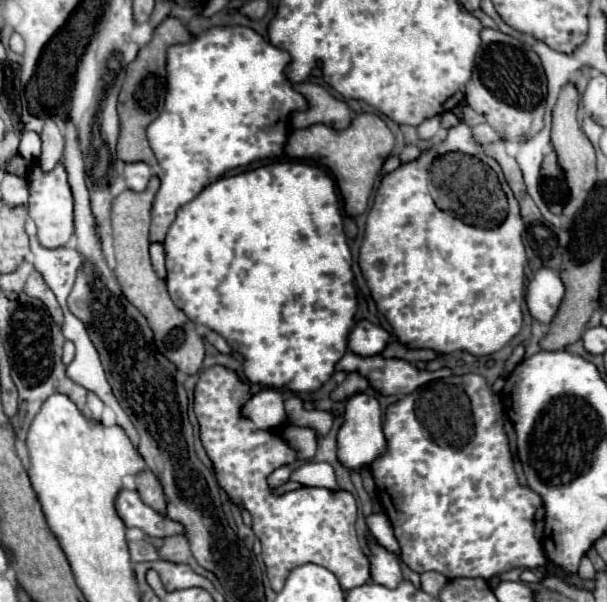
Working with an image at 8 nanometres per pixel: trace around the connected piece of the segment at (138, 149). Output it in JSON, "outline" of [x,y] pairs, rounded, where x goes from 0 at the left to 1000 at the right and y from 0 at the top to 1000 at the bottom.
{"outline":[[[275,27],[255,50],[252,63],[242,76],[236,76],[226,90],[226,96],[209,110],[209,126],[196,156],[196,199],[199,199],[199,216],[196,216],[196,236],[193,236],[193,262],[203,269],[242,269],[245,276],[259,276],[252,249],[245,249],[239,213],[269,186],[269,169],[272,169],[272,153],[275,153],[275,83],[278,76],[288,73],[305,73],[315,66],[315,56],[308,47],[298,40],[295,30]]]}

